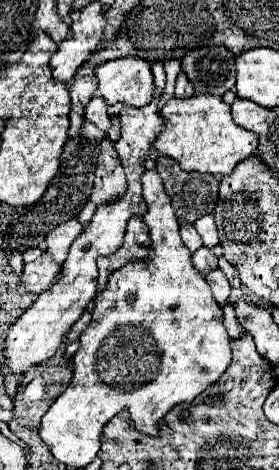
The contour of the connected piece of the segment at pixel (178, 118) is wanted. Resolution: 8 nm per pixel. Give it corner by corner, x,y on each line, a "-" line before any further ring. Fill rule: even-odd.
199,94
199,96
191,96
191,98
171,98
163,108
161,108
163,118
167,118
167,128
157,136
155,140
155,148
161,156
171,156
179,162
179,166
187,172
205,172
205,174
221,174
227,176
231,174
231,170
243,160
253,156
255,148
257,148
257,136
241,126
237,126
231,118
231,110
229,104
223,102
221,96
207,96
207,94

